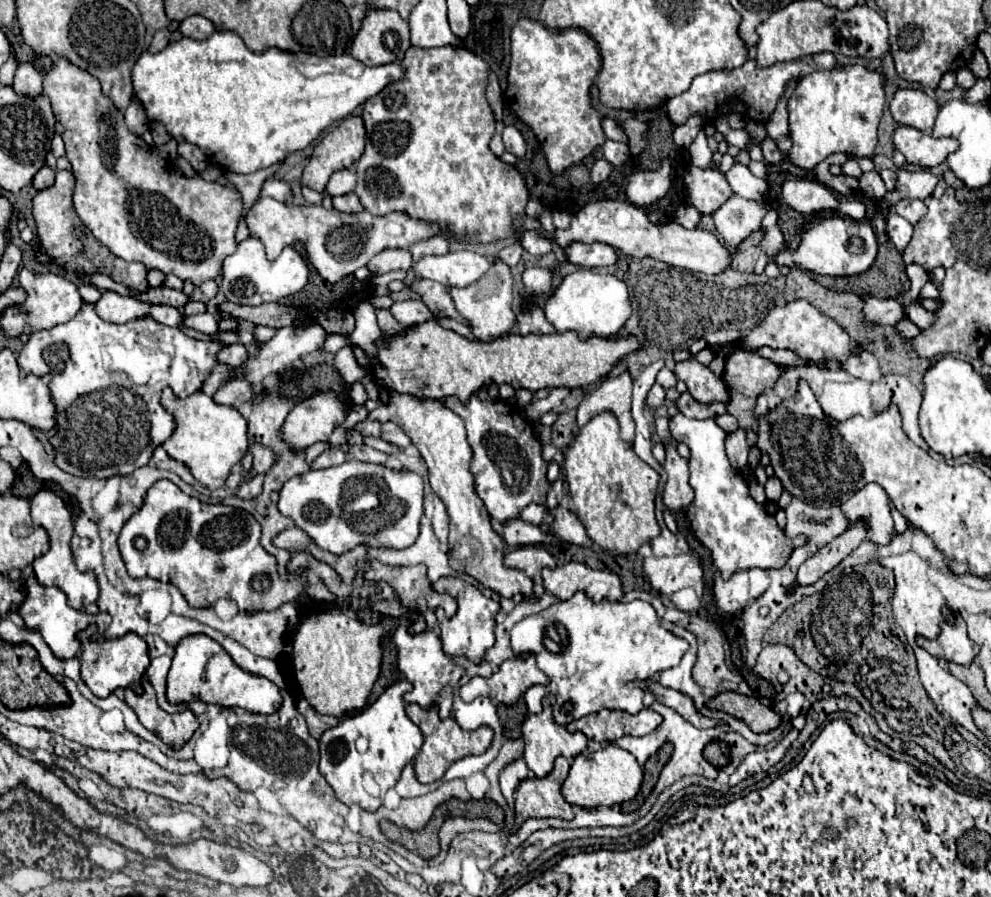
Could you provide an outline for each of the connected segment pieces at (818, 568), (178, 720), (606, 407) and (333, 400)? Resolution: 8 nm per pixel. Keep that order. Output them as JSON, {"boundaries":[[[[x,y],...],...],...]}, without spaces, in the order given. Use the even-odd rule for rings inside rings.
{"boundaries":[[[[855,522],[851,528],[847,528],[841,536],[833,538],[829,544],[825,544],[815,556],[805,560],[799,566],[797,572],[797,584],[809,586],[815,584],[823,574],[827,574],[831,568],[835,568],[845,556],[849,556],[867,536],[867,526],[863,522]]],[[[141,680],[141,688],[143,694],[135,694],[131,688],[125,688],[125,702],[135,710],[141,724],[159,736],[169,748],[183,748],[199,728],[193,712],[185,710],[181,714],[167,714],[159,708],[155,690],[147,680]]],[[[623,372],[613,380],[603,380],[597,390],[587,392],[587,396],[581,400],[577,428],[583,428],[585,422],[601,412],[613,412],[621,426],[621,440],[631,444],[635,438],[635,424],[631,418],[631,388],[633,380],[629,372]]],[[[333,392],[317,394],[309,400],[299,402],[283,426],[279,428],[279,438],[293,448],[293,452],[303,452],[315,442],[325,442],[333,428],[345,420],[345,410]]]]}

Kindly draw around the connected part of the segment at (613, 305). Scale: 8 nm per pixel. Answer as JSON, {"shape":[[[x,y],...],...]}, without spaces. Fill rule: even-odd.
{"shape":[[[585,268],[567,274],[553,290],[553,296],[545,300],[543,310],[557,332],[573,330],[581,336],[581,340],[585,340],[585,336],[615,336],[631,316],[629,292],[625,282],[621,282],[613,274],[599,274]]]}

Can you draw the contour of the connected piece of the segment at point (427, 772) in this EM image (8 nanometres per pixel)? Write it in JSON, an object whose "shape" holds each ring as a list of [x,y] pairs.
{"shape":[[[407,704],[405,710],[407,710],[407,716],[411,718],[411,722],[417,724],[417,726],[421,728],[423,736],[425,736],[423,748],[421,748],[421,752],[415,756],[415,776],[417,776],[417,780],[423,782],[423,784],[429,784],[429,782],[439,780],[453,762],[457,762],[457,760],[461,760],[461,758],[465,758],[465,756],[483,754],[483,752],[489,748],[491,740],[493,740],[493,730],[491,730],[489,726],[481,726],[481,728],[477,728],[477,730],[473,730],[473,732],[463,732],[453,718],[441,720],[439,714],[437,714],[437,708],[433,708],[433,710],[423,710],[423,708],[417,706],[417,704]]]}

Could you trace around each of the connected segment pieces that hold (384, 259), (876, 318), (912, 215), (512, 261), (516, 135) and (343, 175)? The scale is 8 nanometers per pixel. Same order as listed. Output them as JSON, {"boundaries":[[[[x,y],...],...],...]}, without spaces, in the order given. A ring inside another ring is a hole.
{"boundaries":[[[[383,250],[377,256],[373,256],[367,264],[367,268],[373,274],[385,274],[391,270],[409,270],[411,266],[413,260],[407,250]]],[[[865,298],[865,320],[867,324],[899,324],[905,318],[905,310],[909,304],[899,298]]],[[[903,198],[895,204],[895,212],[899,216],[903,216],[905,220],[909,220],[911,224],[917,224],[921,220],[921,216],[925,214],[925,204],[921,200],[913,200],[913,198]]],[[[519,242],[509,244],[509,246],[505,246],[505,248],[499,252],[499,260],[503,260],[507,266],[515,266],[515,264],[519,262],[519,258],[521,258],[521,252],[523,252],[523,248],[521,248]]],[[[505,126],[503,130],[503,142],[505,142],[505,150],[515,154],[517,158],[522,158],[526,154],[526,142],[515,126]]],[[[349,168],[337,170],[337,172],[333,172],[333,174],[331,174],[331,178],[329,178],[329,184],[327,184],[327,194],[329,194],[329,196],[349,194],[349,192],[353,192],[355,182],[357,182],[355,172],[351,172]]]]}

